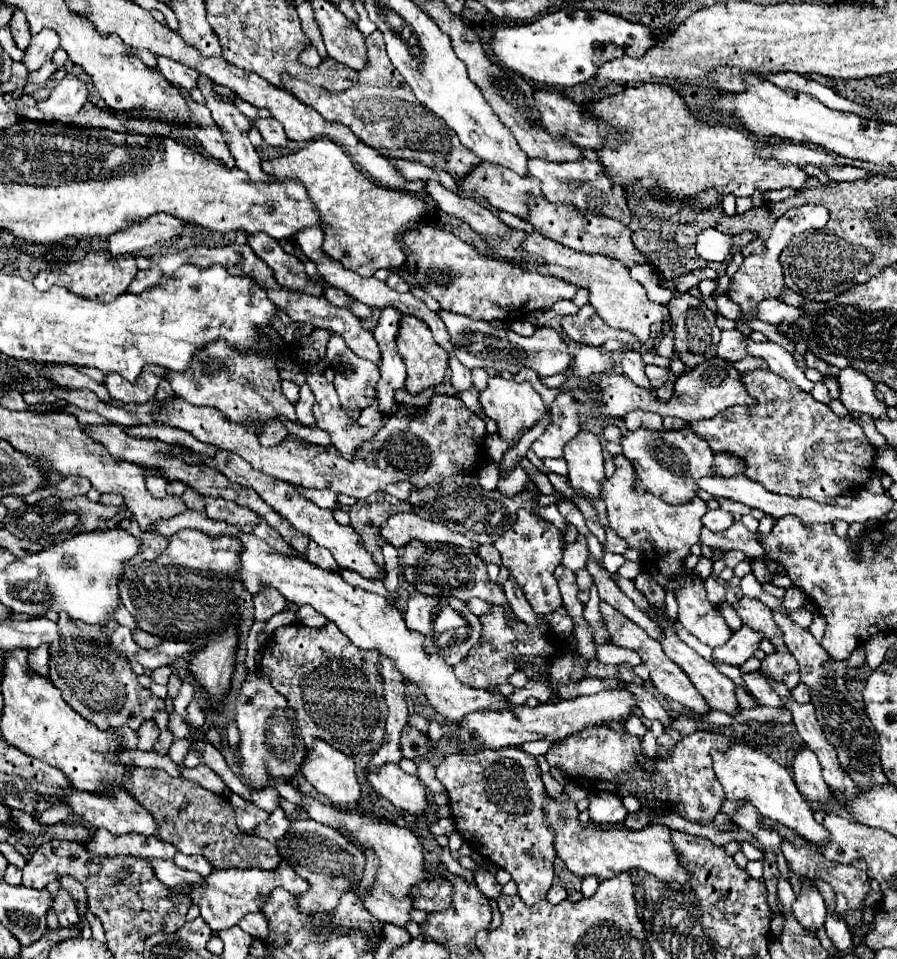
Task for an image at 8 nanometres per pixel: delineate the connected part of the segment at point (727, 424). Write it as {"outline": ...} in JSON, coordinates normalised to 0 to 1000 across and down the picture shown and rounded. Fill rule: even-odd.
{"outline":[[[847,385],[832,387],[829,399],[832,399],[834,410],[845,418],[843,422],[812,424],[807,431],[794,437],[769,441],[771,449],[780,454],[783,458],[787,458],[796,472],[812,470],[816,474],[823,474],[825,479],[832,481],[832,493],[829,493],[832,497],[849,504],[856,512],[870,514],[870,516],[910,520],[912,525],[928,527],[934,516],[963,508],[963,504],[974,493],[972,477],[977,468],[968,462],[968,458],[961,452],[961,445],[954,439],[950,439],[948,435],[930,433],[930,429],[923,422],[910,418],[903,410],[896,410],[885,399],[872,395],[870,391],[856,385],[854,387],[847,387]]]}

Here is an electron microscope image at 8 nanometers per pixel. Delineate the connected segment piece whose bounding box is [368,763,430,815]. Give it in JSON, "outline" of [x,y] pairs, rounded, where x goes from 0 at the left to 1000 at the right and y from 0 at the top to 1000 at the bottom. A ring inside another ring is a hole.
{"outline":[[[439,796],[428,798],[419,806],[412,806],[410,814],[428,833],[433,833],[448,846],[455,846],[459,850],[473,850],[479,842],[475,833],[475,823],[468,812],[464,808],[450,806]]]}

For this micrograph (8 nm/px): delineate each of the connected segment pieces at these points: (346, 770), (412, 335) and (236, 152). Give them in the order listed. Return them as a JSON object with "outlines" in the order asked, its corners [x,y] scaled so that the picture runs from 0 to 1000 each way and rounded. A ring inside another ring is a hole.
{"outlines":[[[[352,771],[348,777],[348,783],[341,785],[341,794],[337,798],[337,806],[339,810],[346,814],[346,819],[359,827],[368,837],[377,839],[377,842],[390,842],[390,839],[399,839],[404,833],[404,825],[401,825],[401,816],[397,810],[397,798],[395,791],[379,785],[377,781],[368,779],[363,773]]],[[[455,326],[448,328],[446,345],[441,349],[441,364],[455,387],[453,406],[457,410],[468,410],[468,408],[495,397],[495,393],[499,389],[499,368],[482,353],[482,347],[477,345],[477,339],[470,333],[464,333],[462,328],[455,328]]],[[[276,145],[256,147],[256,157],[263,166],[263,174],[274,178],[281,189],[303,189],[303,185],[290,176],[290,164]]]]}

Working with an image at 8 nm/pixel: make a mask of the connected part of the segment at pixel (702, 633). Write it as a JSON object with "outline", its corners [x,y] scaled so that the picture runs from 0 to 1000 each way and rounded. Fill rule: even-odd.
{"outline":[[[693,472],[685,477],[685,485],[687,485],[685,495],[671,504],[673,506],[671,520],[678,529],[680,550],[693,562],[698,562],[702,570],[720,575],[718,593],[722,593],[722,597],[740,614],[749,614],[754,618],[758,631],[756,637],[758,652],[792,675],[807,673],[814,666],[816,658],[812,656],[807,643],[803,641],[803,635],[789,629],[785,610],[780,606],[769,606],[769,597],[760,591],[760,583],[765,583],[769,570],[780,562],[780,552],[783,552],[780,541],[787,535],[787,525],[783,520],[774,520],[756,529],[742,527],[738,520],[731,520],[731,516],[722,516],[722,512],[709,512],[709,491],[705,491],[705,485],[700,483],[700,479],[696,479]]]}

